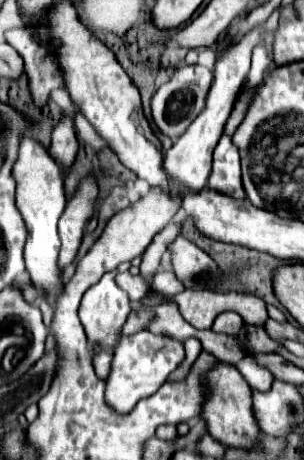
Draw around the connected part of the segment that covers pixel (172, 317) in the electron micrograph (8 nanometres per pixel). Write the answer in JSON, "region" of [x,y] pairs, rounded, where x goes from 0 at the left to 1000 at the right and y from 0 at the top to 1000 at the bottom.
{"region":[[[539,659],[526,667],[507,667],[513,685],[526,685],[526,693],[513,693],[513,702],[500,702],[500,711],[487,711],[493,720],[553,720],[553,728],[605,728],[605,737],[618,733],[645,733],[664,728],[664,720],[638,715],[625,702],[612,702],[586,676],[586,667],[572,659]]]}

